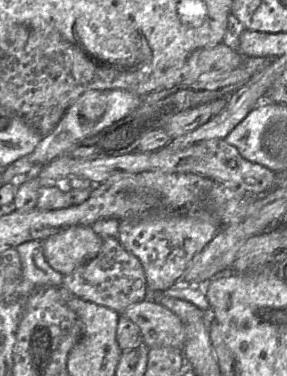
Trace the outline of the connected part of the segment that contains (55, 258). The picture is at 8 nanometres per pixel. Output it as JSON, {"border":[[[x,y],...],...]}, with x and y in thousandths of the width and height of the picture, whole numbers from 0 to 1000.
{"border":[[[247,601],[157,636],[150,673],[188,718],[237,731],[338,681],[355,638],[321,601]]]}

